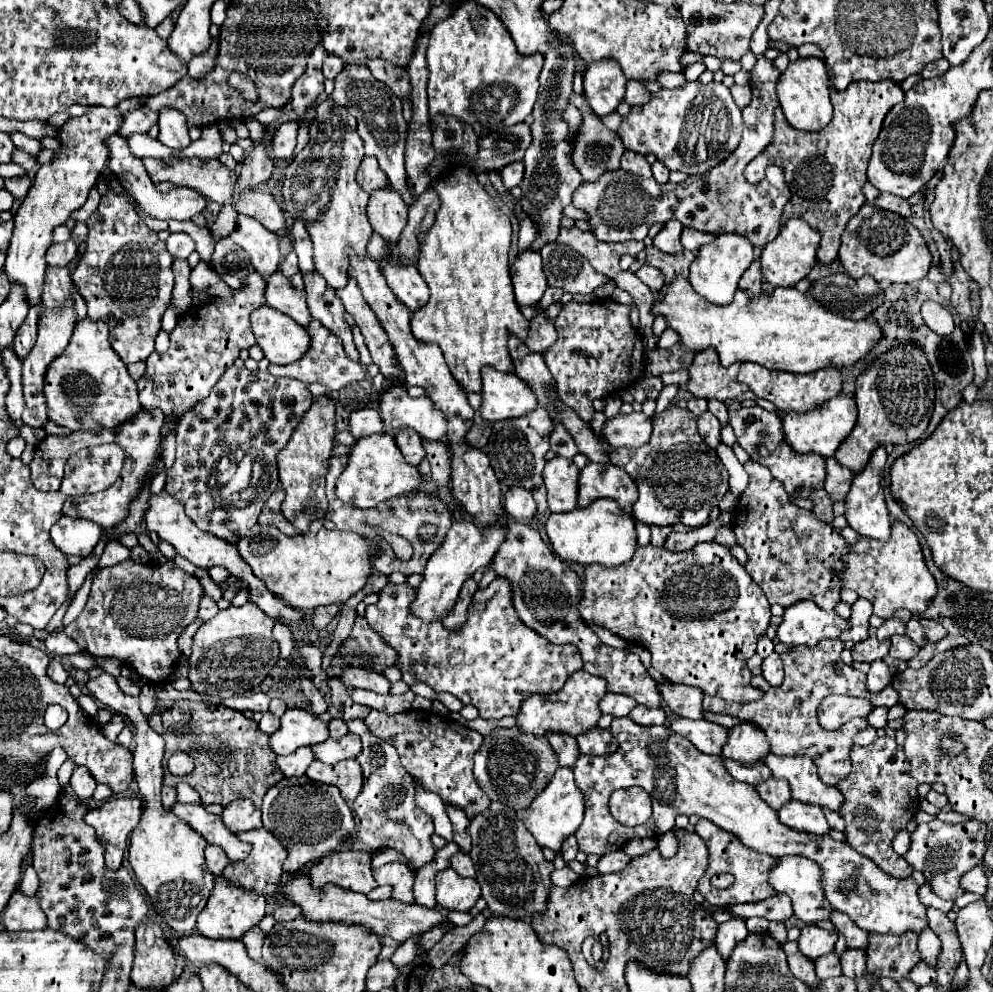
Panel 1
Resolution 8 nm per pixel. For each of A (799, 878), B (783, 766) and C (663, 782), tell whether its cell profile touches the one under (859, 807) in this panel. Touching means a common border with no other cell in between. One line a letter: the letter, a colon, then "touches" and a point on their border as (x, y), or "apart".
A: apart
B: touches (843, 796)
C: touches (875, 862)

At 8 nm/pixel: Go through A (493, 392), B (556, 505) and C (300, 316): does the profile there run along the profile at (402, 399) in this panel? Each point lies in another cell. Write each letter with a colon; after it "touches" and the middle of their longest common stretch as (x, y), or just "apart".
A: apart
B: apart
C: apart

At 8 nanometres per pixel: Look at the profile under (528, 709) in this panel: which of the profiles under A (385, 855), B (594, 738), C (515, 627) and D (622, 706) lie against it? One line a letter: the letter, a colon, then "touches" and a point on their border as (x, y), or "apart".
A: apart
B: touches (585, 732)
C: touches (547, 695)
D: touches (599, 703)

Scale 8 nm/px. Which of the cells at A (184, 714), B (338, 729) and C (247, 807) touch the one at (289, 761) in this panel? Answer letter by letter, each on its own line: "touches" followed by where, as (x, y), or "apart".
A: touches (279, 768)
B: apart
C: apart

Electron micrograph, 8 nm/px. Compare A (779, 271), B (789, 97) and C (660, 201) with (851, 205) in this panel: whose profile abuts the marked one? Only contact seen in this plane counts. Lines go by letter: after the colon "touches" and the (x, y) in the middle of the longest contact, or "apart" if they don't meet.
A: touches (810, 224)
B: touches (812, 131)
C: touches (764, 173)

